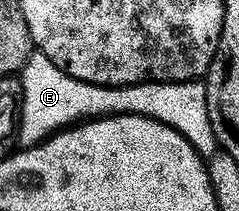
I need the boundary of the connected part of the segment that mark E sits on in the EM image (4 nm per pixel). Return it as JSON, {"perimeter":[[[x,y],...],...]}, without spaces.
{"perimeter":[[[33,52],[22,71],[24,96],[20,104],[18,142],[21,147],[39,146],[44,139],[79,123],[113,114],[141,114],[174,128],[202,156],[215,154],[218,143],[210,124],[203,81],[134,82],[122,86],[99,86],[62,72],[44,54]]]}

